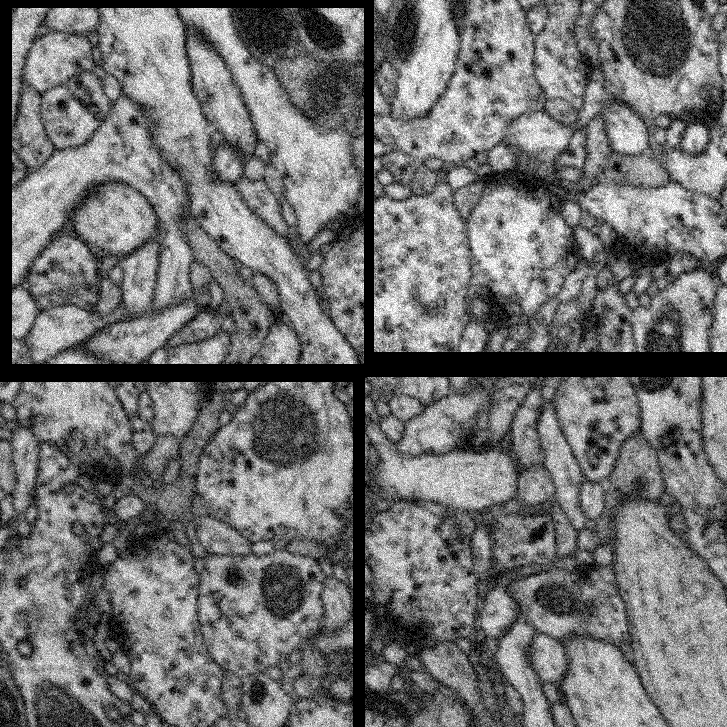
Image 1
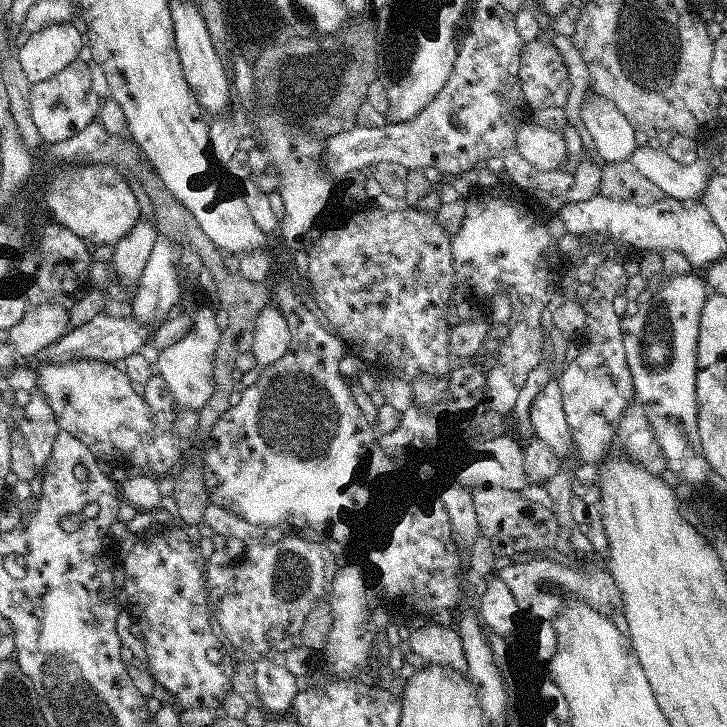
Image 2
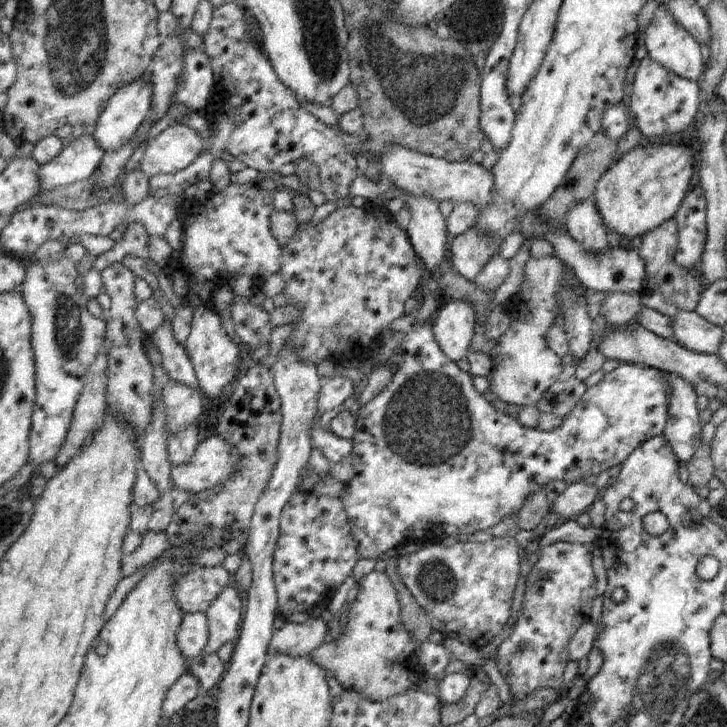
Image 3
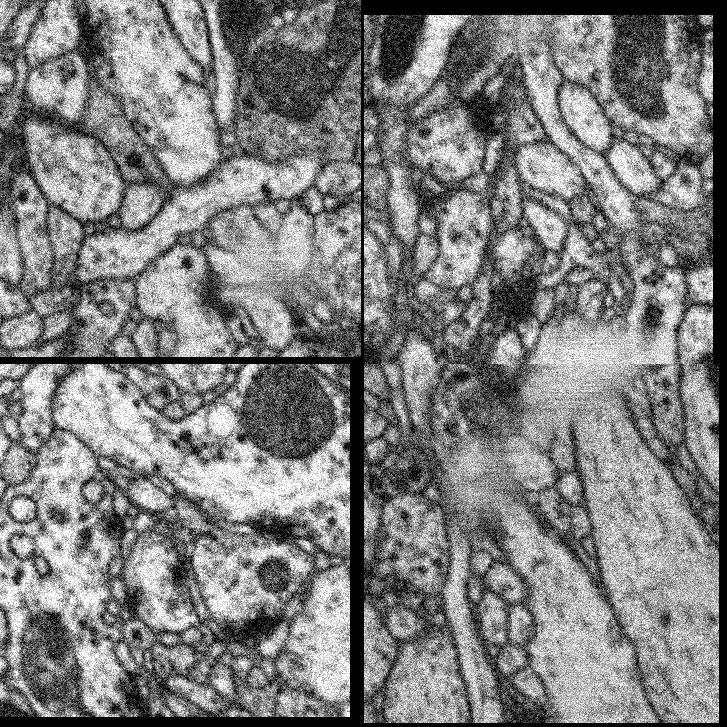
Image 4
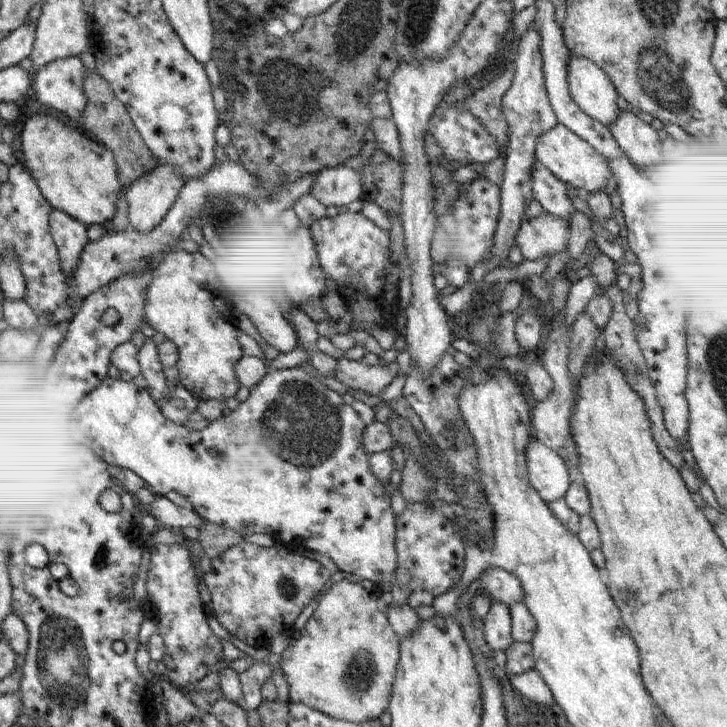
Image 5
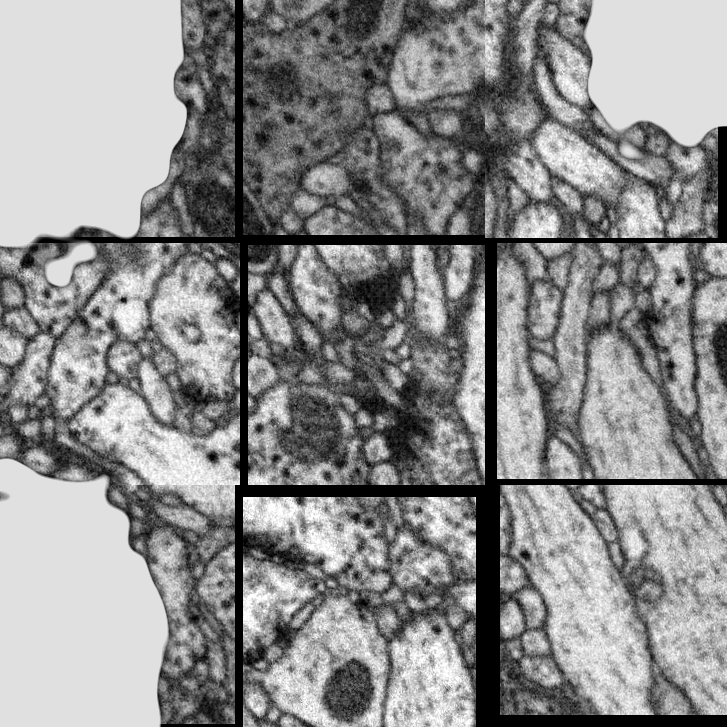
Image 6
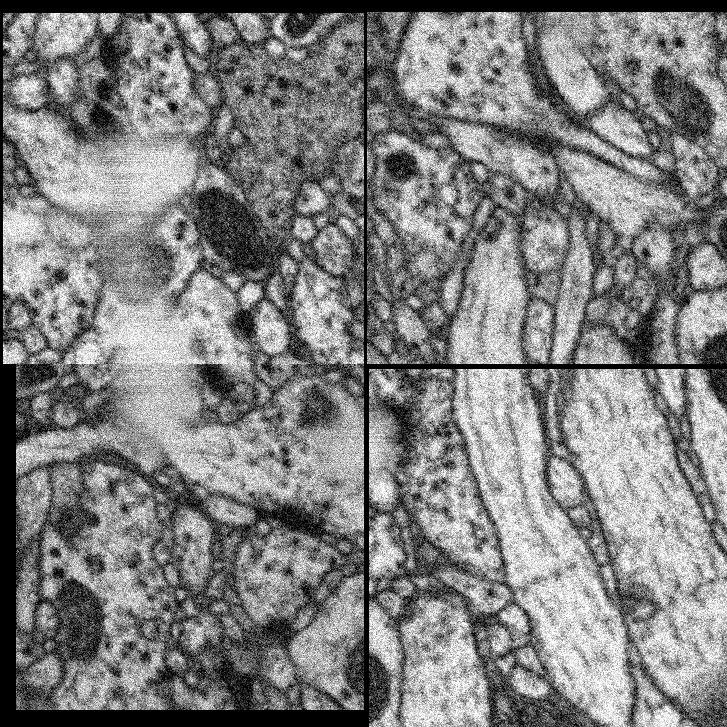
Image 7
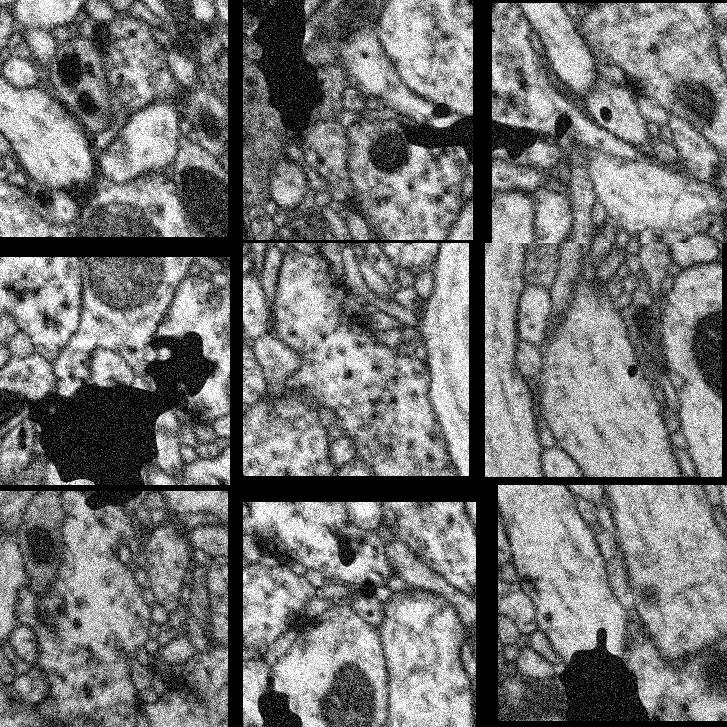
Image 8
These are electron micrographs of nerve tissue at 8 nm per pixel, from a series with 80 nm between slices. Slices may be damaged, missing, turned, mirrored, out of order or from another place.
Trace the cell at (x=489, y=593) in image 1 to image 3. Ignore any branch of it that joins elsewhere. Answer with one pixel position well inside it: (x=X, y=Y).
(x=223, y=616)

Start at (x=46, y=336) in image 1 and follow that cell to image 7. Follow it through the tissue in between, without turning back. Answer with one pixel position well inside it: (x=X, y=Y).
(x=8, y=354)

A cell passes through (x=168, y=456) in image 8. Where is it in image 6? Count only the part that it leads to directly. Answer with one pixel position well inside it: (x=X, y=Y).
(x=155, y=391)

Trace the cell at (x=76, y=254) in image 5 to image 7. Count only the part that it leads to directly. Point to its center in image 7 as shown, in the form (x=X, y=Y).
(x=69, y=231)

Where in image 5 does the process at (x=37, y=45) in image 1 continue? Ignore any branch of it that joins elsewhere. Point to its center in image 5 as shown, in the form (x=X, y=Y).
(x=62, y=33)

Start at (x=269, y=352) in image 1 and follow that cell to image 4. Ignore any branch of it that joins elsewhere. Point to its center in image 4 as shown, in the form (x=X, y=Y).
(x=274, y=320)

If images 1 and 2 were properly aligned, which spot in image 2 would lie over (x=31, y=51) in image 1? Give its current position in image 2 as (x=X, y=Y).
(x=20, y=43)

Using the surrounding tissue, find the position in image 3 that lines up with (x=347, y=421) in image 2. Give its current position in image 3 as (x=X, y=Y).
(x=379, y=421)

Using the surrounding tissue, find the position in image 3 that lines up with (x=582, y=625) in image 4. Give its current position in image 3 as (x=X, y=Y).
(x=136, y=630)

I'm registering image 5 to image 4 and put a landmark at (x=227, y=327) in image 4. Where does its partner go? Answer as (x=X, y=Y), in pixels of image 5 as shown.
(x=230, y=334)

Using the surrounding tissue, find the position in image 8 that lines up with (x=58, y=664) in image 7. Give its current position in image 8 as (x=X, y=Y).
(x=28, y=687)

